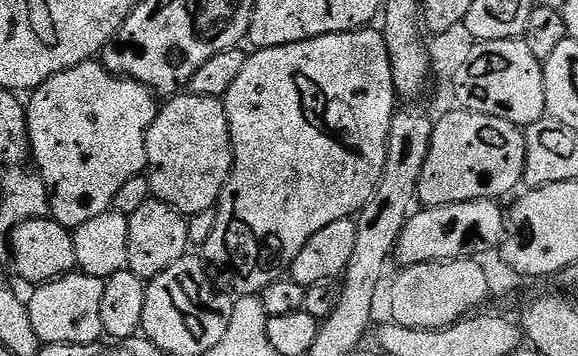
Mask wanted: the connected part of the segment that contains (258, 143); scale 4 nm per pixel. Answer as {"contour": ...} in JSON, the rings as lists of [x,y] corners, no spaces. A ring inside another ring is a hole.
{"contour":[[[375,28],[326,34],[297,44],[255,50],[248,57],[245,68],[241,68],[233,88],[229,88],[229,92],[225,95],[227,119],[231,129],[231,152],[235,156],[235,164],[231,167],[231,174],[227,178],[223,194],[219,198],[219,205],[215,210],[217,224],[213,228],[213,236],[209,236],[207,243],[201,247],[202,257],[212,267],[214,267],[213,265],[224,266],[235,277],[235,286],[239,289],[240,295],[258,295],[273,281],[273,276],[290,267],[297,252],[301,252],[301,248],[305,248],[305,244],[309,244],[309,240],[313,236],[317,236],[317,232],[321,232],[321,228],[333,224],[333,220],[354,219],[359,211],[365,208],[365,204],[369,204],[369,200],[381,180],[381,172],[385,172],[389,132],[397,109],[395,101],[397,101],[397,95],[393,84],[393,68],[389,60],[389,48],[385,44],[382,33]]]}

